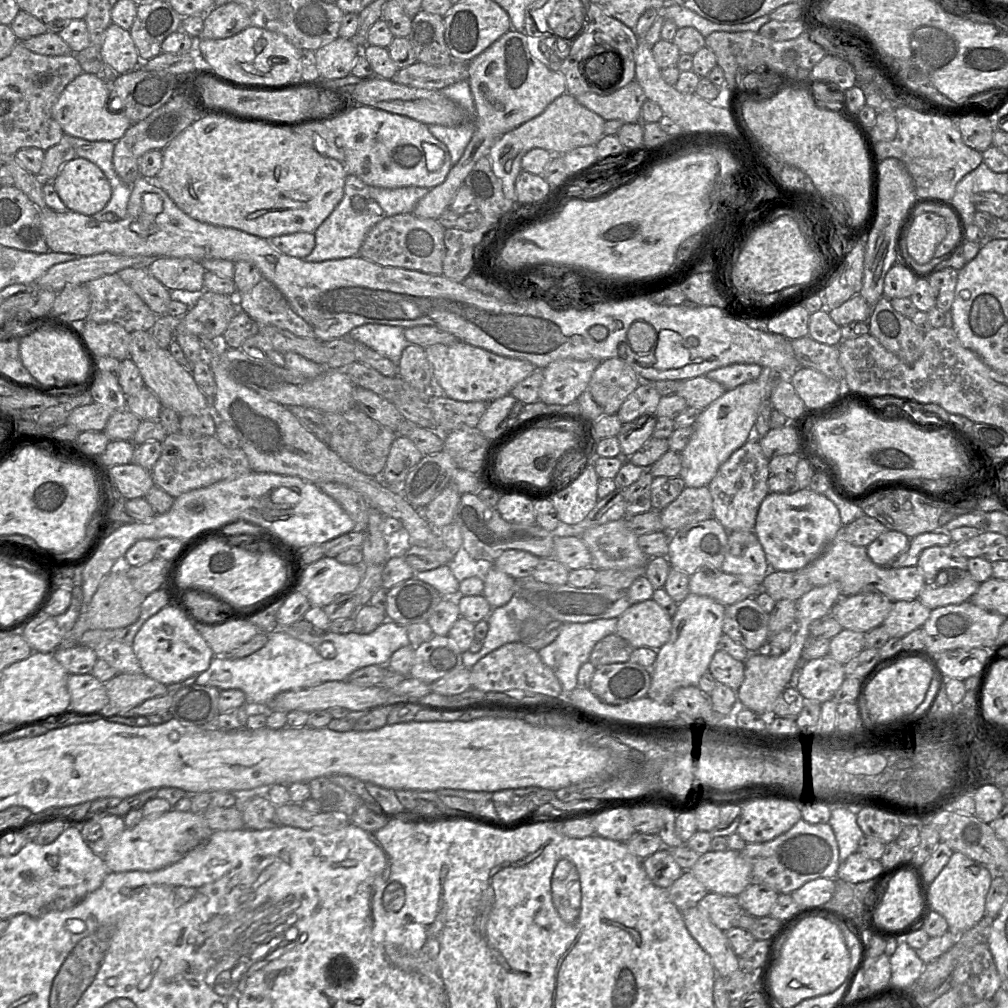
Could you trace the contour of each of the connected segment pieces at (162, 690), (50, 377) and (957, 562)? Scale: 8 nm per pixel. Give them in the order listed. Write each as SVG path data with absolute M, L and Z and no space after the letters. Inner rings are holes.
M117 674L105 683L110 707L128 710L146 700L165 695L168 686L142 674Z
M42 329L20 339L21 361L40 384L85 385L91 375L91 364L77 341L70 334L52 329Z
M956 544L932 546L920 554L917 566L926 583L935 582L935 578L940 572L968 571L968 558L960 554Z

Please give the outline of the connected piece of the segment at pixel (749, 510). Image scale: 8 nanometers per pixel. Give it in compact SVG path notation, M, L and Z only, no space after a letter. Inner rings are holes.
M752 436L719 467L707 485L713 501L713 517L727 531L753 531L759 507L769 493L769 476L769 459L763 454L759 438Z

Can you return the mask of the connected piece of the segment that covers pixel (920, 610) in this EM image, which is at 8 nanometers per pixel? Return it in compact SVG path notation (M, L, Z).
M918 599L896 601L882 625L890 638L903 638L913 630L921 628L929 618L931 611Z

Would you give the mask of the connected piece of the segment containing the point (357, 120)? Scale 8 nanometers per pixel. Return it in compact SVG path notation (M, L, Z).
M354 104L343 107L324 123L334 131L337 145L344 151L347 173L357 176L367 185L389 189L407 186L431 189L444 182L452 167L451 156L446 145L430 133L426 124L410 117Z

